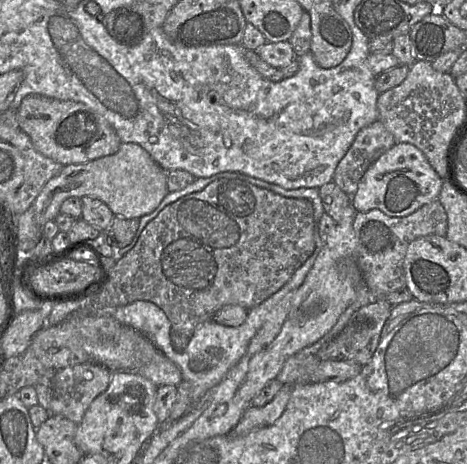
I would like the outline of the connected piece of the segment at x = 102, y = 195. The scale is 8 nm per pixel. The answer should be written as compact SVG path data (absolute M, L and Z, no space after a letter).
M121 143L118 151L109 156L101 157L84 164L70 164L63 167L58 176L50 179L33 202L36 223L43 227L48 221L54 220L60 214L62 203L71 197L90 197L105 203L116 217L139 219L157 209L168 193L167 171L162 169L147 151L134 143Z

